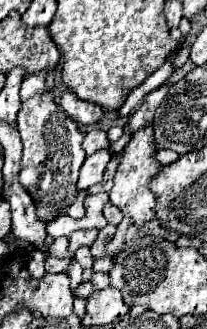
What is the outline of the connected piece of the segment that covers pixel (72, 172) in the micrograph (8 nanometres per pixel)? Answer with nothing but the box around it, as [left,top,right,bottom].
[18,72,86,222]

